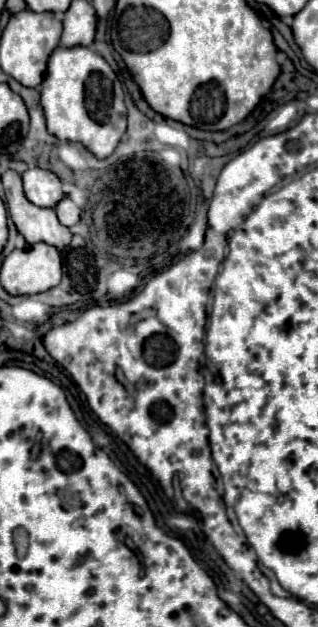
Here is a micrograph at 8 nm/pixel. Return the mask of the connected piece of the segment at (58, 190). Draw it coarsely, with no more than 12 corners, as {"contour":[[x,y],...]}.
{"contour":[[49,170],[21,174],[27,200],[55,208],[63,198],[61,180]]}

